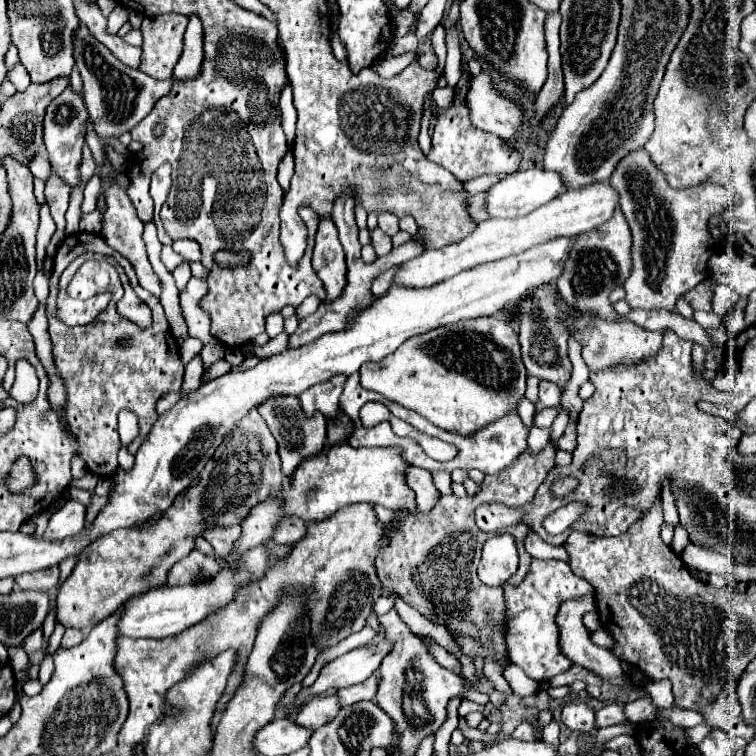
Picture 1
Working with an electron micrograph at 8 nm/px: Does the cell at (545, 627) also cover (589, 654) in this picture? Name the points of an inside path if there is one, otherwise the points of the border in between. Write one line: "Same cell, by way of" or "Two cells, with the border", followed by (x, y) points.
Two cells, with the border (574, 665), (560, 649), (559, 631), (555, 618), (561, 602), (593, 594)

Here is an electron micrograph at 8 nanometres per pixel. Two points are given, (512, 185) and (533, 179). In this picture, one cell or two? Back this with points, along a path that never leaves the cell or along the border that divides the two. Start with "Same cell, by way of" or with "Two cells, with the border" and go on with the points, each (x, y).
Same cell, by way of (526, 191)

